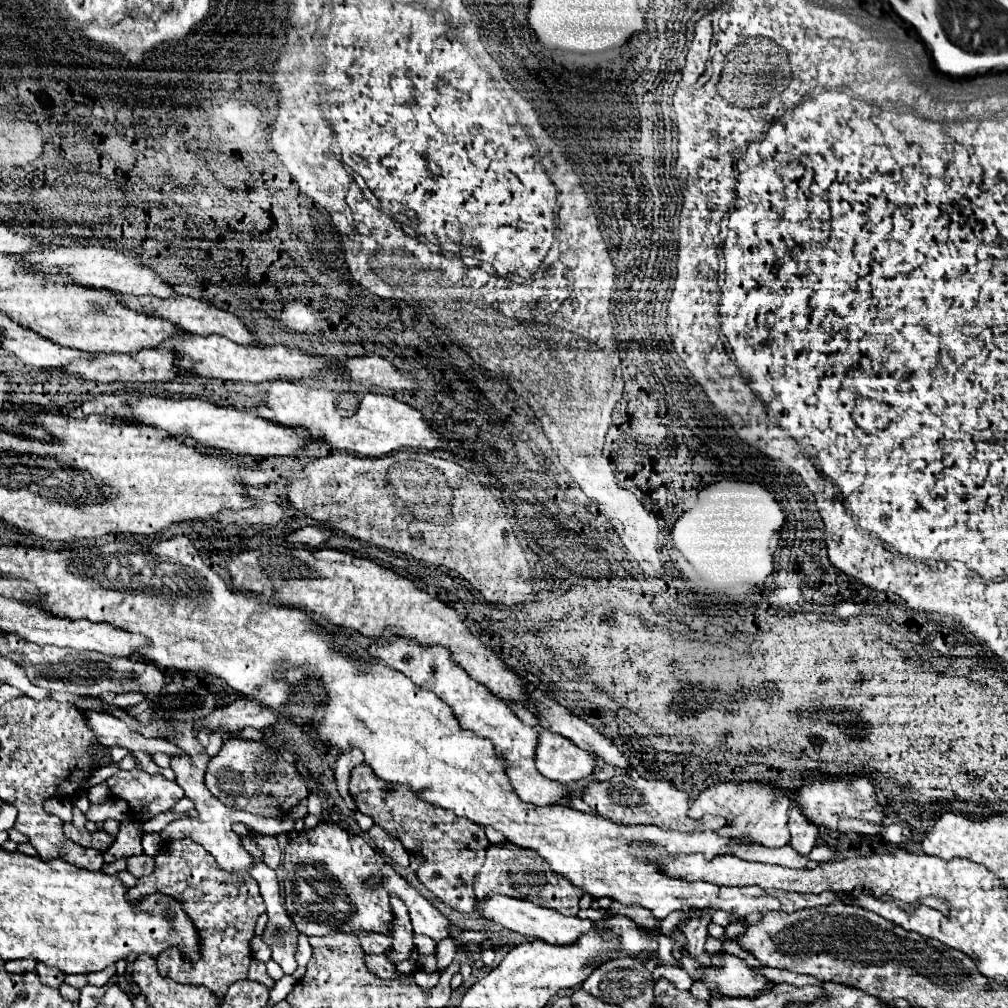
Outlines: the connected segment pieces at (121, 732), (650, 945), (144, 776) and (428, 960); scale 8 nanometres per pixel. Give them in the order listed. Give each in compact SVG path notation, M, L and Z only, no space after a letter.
M82 712L90 722L94 722L94 734L98 734L98 740L102 746L120 746L126 748L130 752L144 752L144 754L156 754L156 752L164 752L164 754L172 754L172 756L182 756L184 752L172 744L170 740L164 738L146 738L138 732L128 730L128 726L114 718L114 716L106 716L106 712Z
M614 916L608 922L600 922L600 926L610 928L612 932L618 932L622 936L622 942L618 948L626 950L628 954L638 954L638 952L656 952L656 944L646 938L646 930L636 926L630 918L626 916Z
M120 770L108 778L106 784L112 796L130 804L135 820L150 820L152 816L172 808L184 796L182 788L176 782L166 780L162 774L148 774L138 770Z
M420 954L416 968L420 968L422 972L438 972L436 954Z

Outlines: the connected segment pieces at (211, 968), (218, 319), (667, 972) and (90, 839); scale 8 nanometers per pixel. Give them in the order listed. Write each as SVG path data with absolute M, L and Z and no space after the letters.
M190 838L164 842L164 844L166 846L162 846L156 854L154 872L150 876L140 878L138 884L134 888L130 888L130 900L140 900L142 896L146 896L146 892L166 892L168 896L182 900L186 912L190 912L196 928L200 930L202 960L198 960L198 964L182 964L182 958L178 956L178 952L162 952L162 956L158 956L158 972L166 978L176 980L176 982L204 984L216 996L224 996L232 982L248 976L248 962L252 956L250 940L254 936L254 924L256 924L258 916L266 910L264 900L258 892L258 884L254 884L254 880L238 880L238 876L230 876L228 872L222 872L222 868L218 868L218 864L216 864L214 856L210 856L200 844L196 844Z
M120 294L120 300L138 310L138 312L144 312L144 314L152 314L152 316L158 316L158 318L164 318L180 328L184 328L186 332L194 332L194 334L200 334L200 336L210 336L210 334L218 334L218 336L224 336L232 342L238 342L238 344L254 344L258 346L258 342L252 338L252 334L248 332L248 328L230 312L224 312L204 300L196 300L196 298L190 298L190 296L182 296L182 294L176 294L176 296L170 296L170 298L158 298L158 296L126 296L126 294Z
M658 966L652 972L652 978L656 980L658 976L660 978L666 978L666 980L670 980L674 984L678 984L678 988L682 988L682 990L690 990L690 986L692 986L692 980L688 978L688 974L682 972L680 968L676 968L676 966Z
M104 830L82 832L82 846L88 846L88 848L96 848L96 850L104 852L112 842L114 842L114 838L108 836Z

